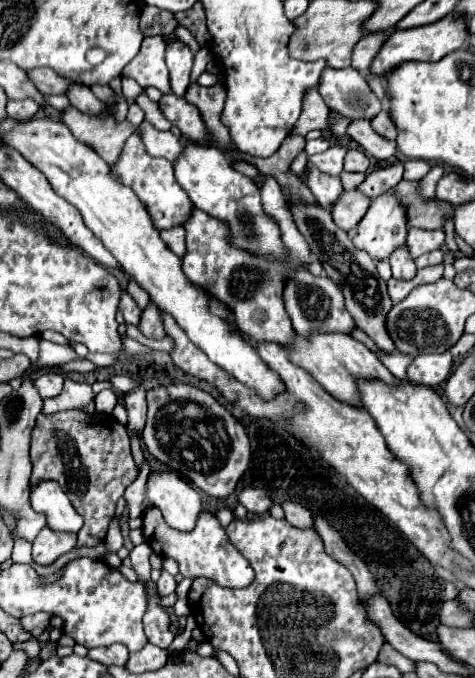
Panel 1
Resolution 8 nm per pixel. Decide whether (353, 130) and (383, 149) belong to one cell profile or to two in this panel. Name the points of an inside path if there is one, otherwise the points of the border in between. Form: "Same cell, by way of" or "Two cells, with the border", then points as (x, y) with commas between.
Same cell, by way of (368, 140)

